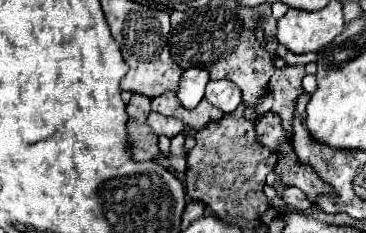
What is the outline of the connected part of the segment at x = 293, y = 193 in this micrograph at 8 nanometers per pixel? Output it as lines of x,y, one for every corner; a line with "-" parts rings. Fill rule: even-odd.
284,188
282,200
284,200
286,208
294,210
294,212
306,212
312,206
310,200
306,198
306,194
302,190
298,190
298,188

